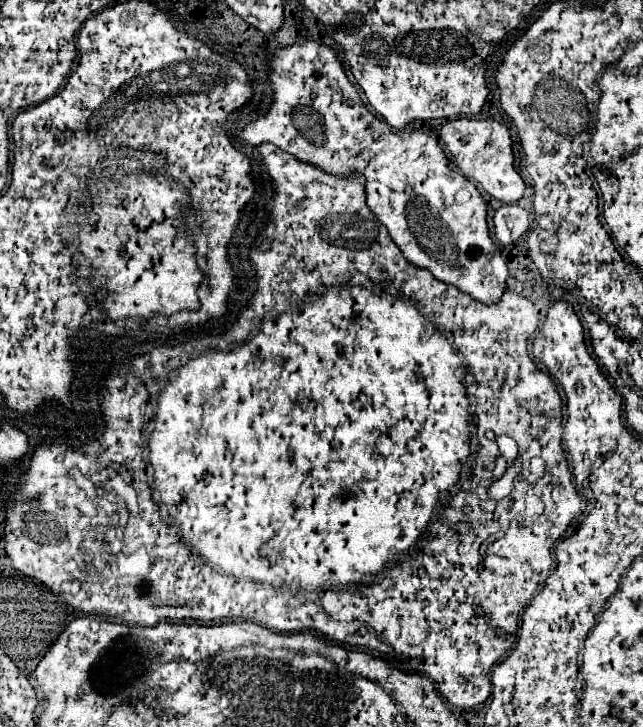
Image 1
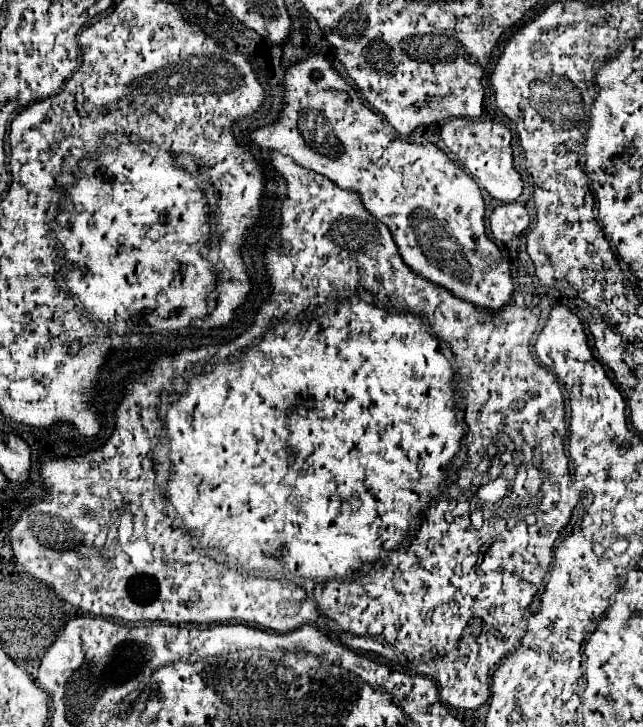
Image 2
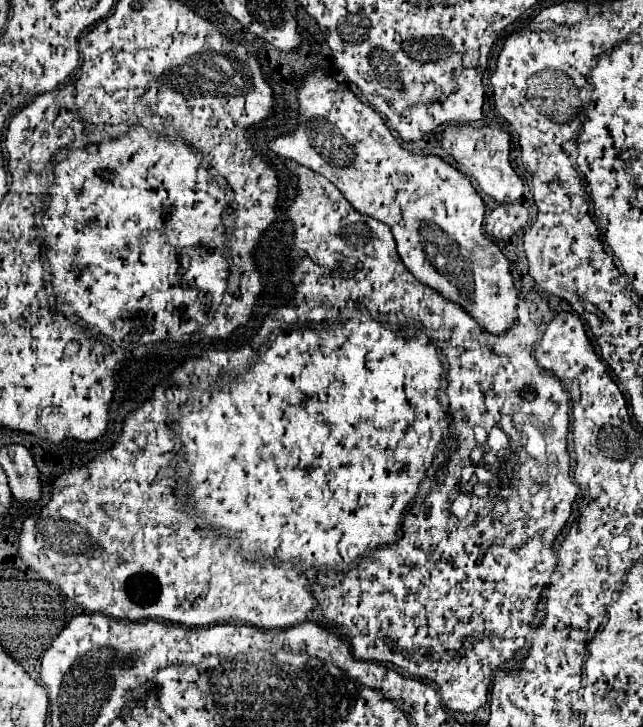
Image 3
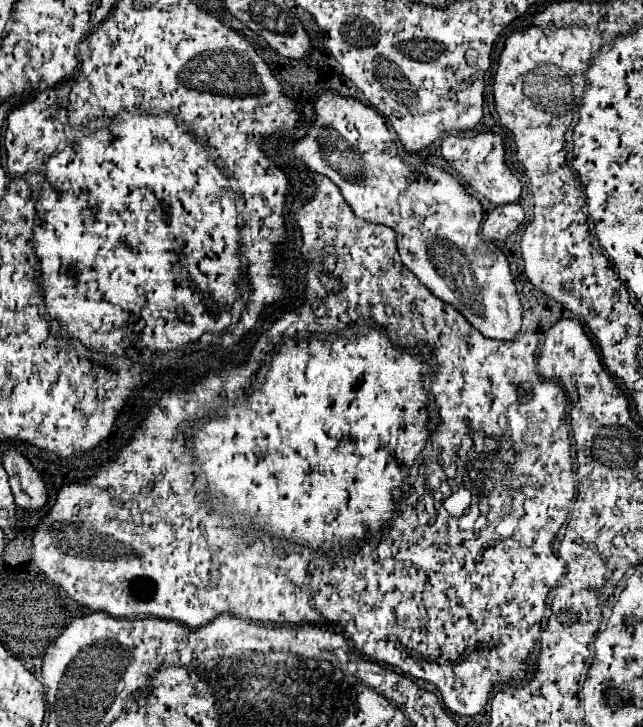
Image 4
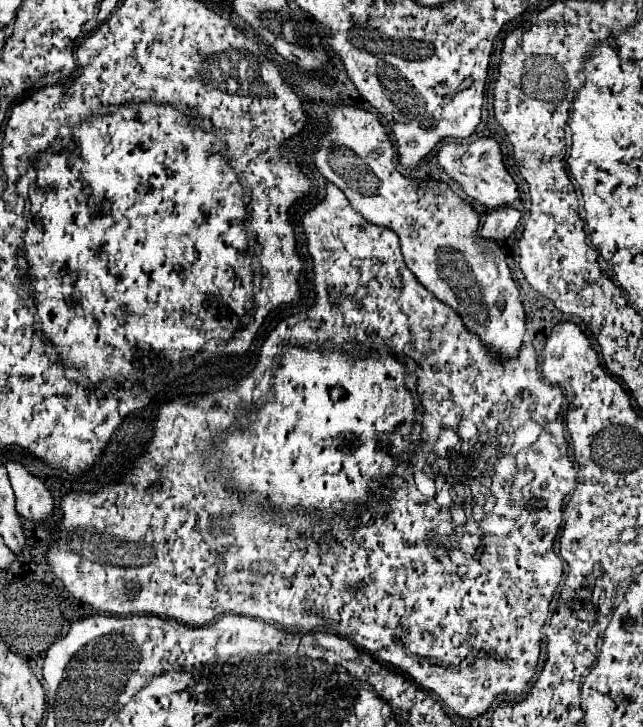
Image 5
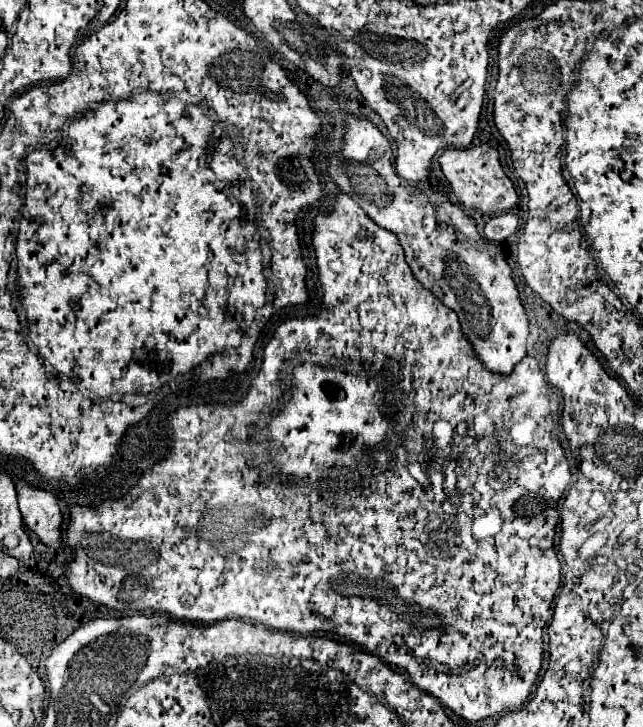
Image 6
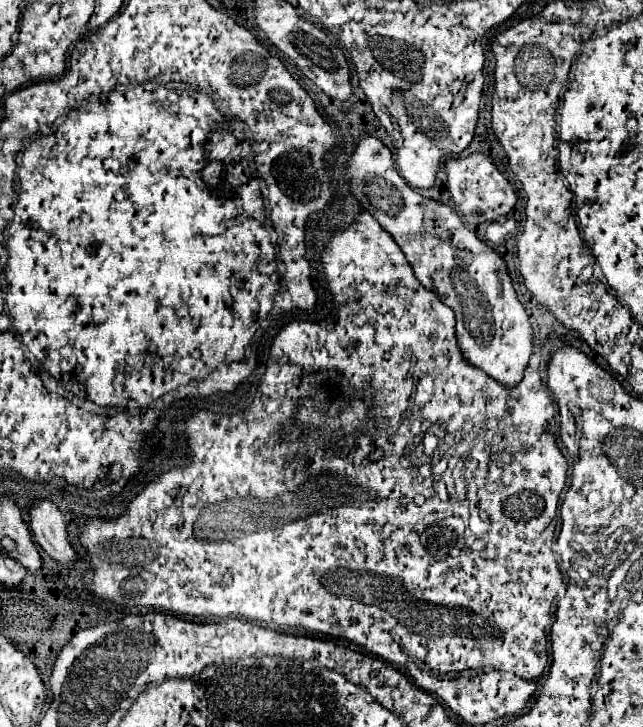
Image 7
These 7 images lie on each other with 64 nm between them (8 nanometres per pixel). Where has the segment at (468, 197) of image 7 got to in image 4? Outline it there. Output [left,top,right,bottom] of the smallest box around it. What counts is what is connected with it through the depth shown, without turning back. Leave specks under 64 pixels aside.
[442,132,522,204]

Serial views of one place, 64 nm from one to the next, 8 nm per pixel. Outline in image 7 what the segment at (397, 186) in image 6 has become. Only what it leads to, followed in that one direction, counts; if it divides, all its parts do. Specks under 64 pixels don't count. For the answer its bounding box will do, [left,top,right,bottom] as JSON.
[346,134,532,388]

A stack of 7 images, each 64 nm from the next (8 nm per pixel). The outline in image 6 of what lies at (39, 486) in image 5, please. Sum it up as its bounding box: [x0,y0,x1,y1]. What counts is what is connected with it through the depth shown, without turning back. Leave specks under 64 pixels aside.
[16,482,62,550]

